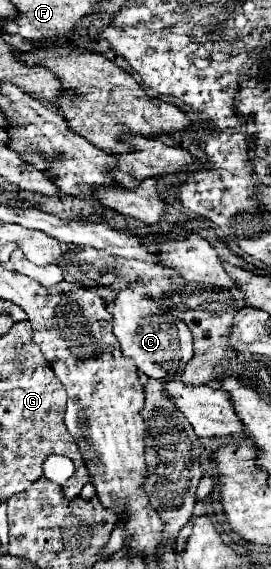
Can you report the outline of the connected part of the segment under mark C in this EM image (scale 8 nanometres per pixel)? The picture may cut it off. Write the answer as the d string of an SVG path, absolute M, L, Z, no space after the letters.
M133 282L117 294L117 300L111 304L113 310L113 334L117 336L123 356L131 358L137 370L149 378L177 380L181 370L193 358L193 338L185 322L177 320L169 312L161 310L155 300L143 294L145 284Z

